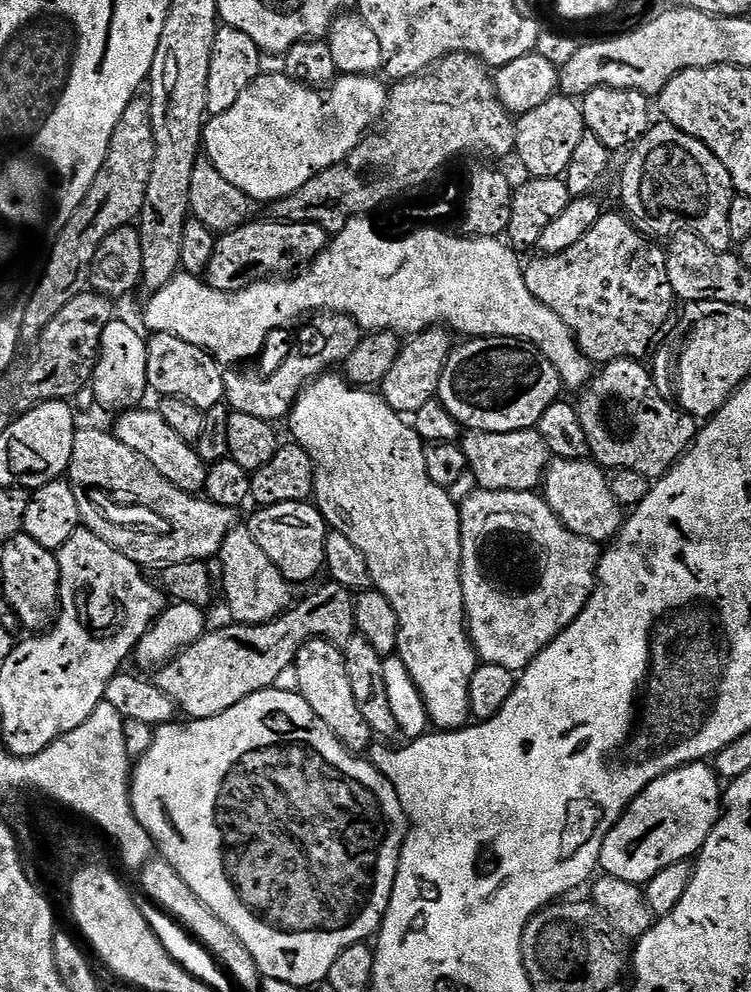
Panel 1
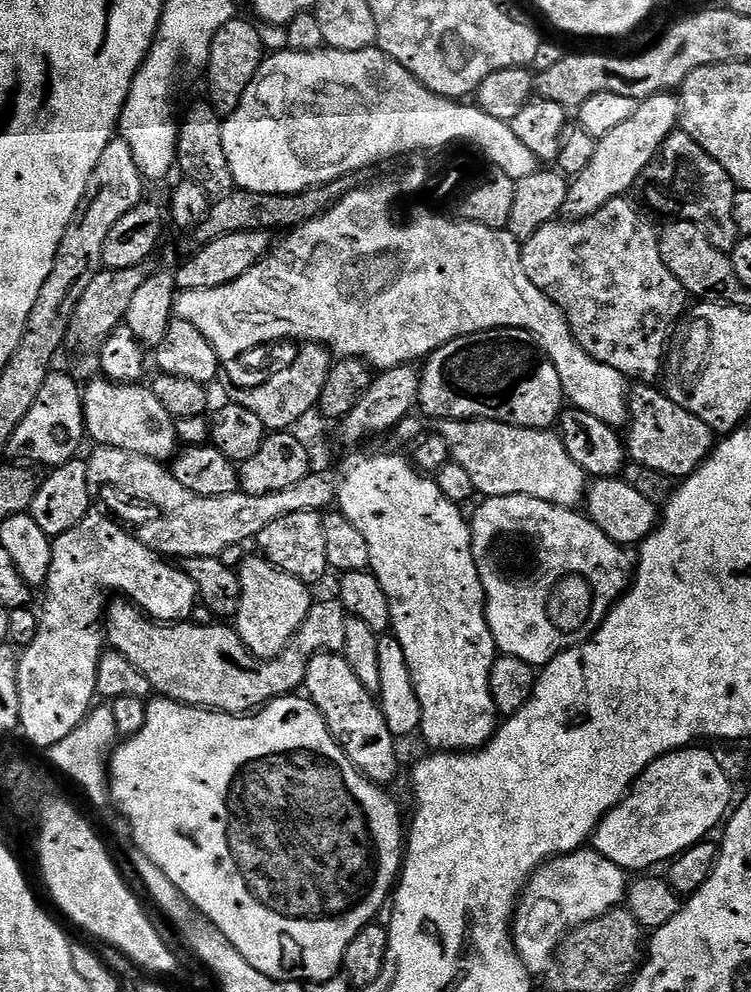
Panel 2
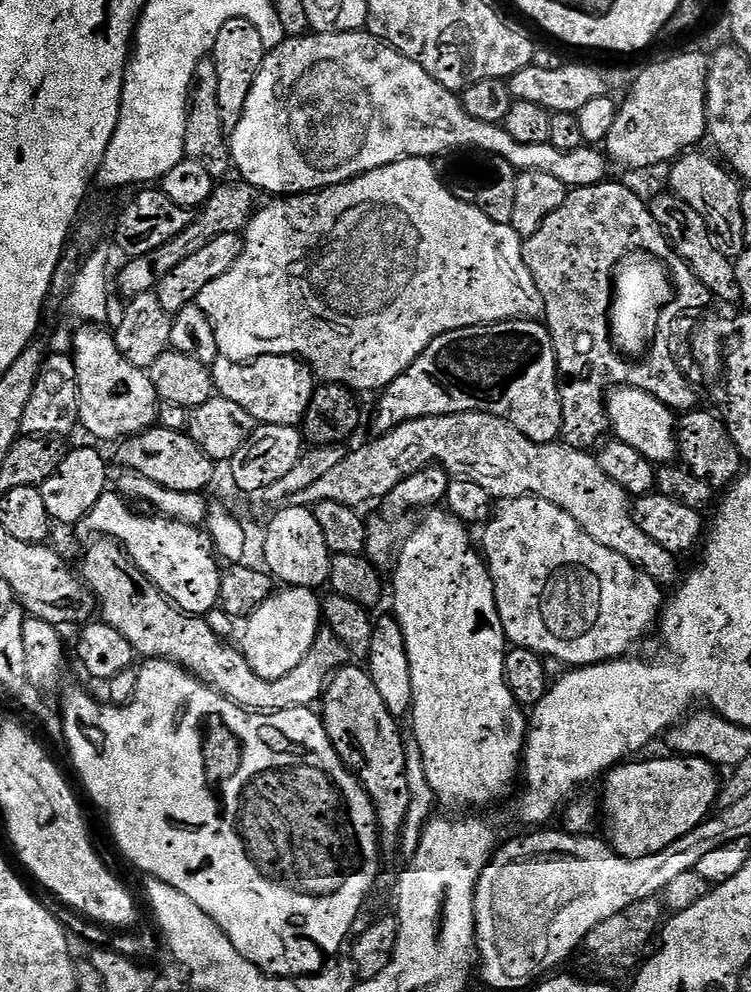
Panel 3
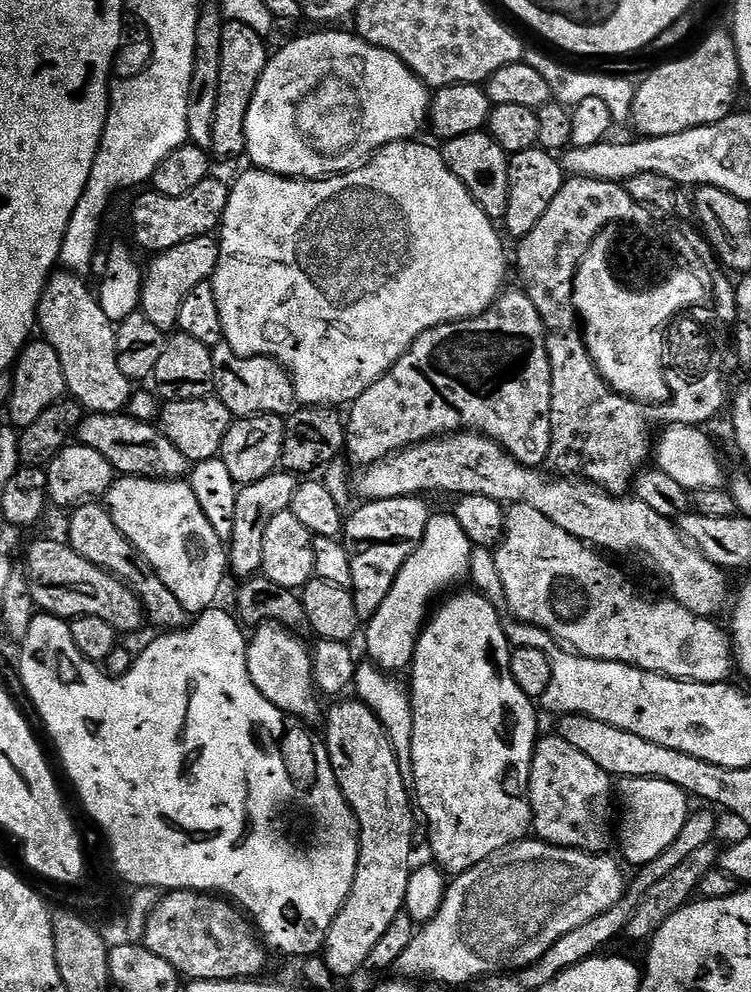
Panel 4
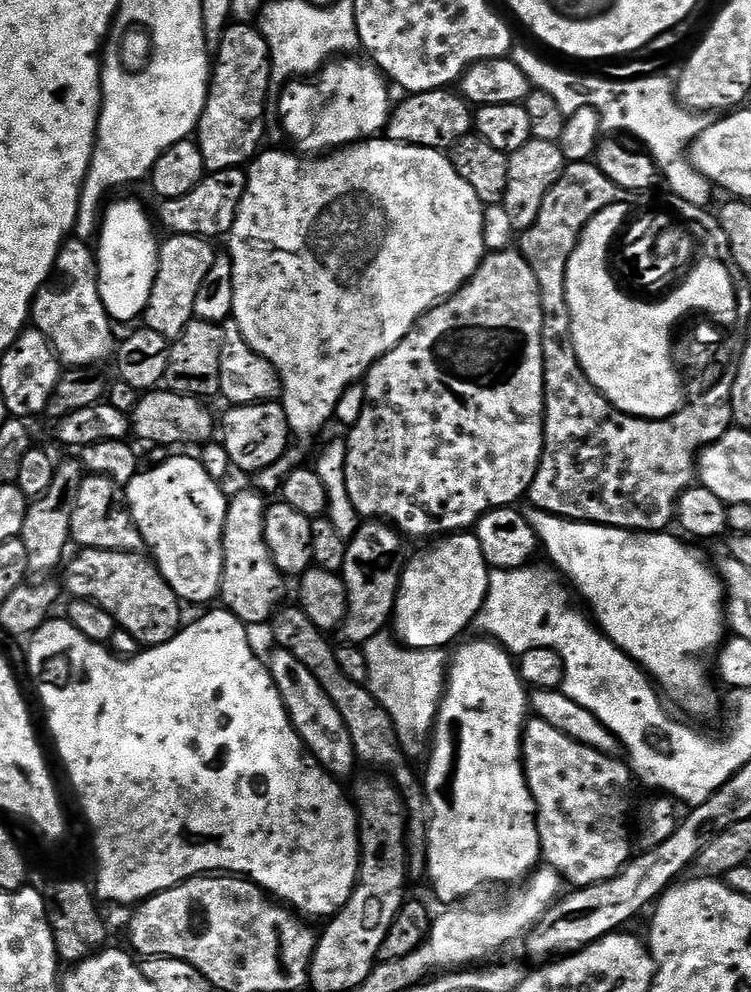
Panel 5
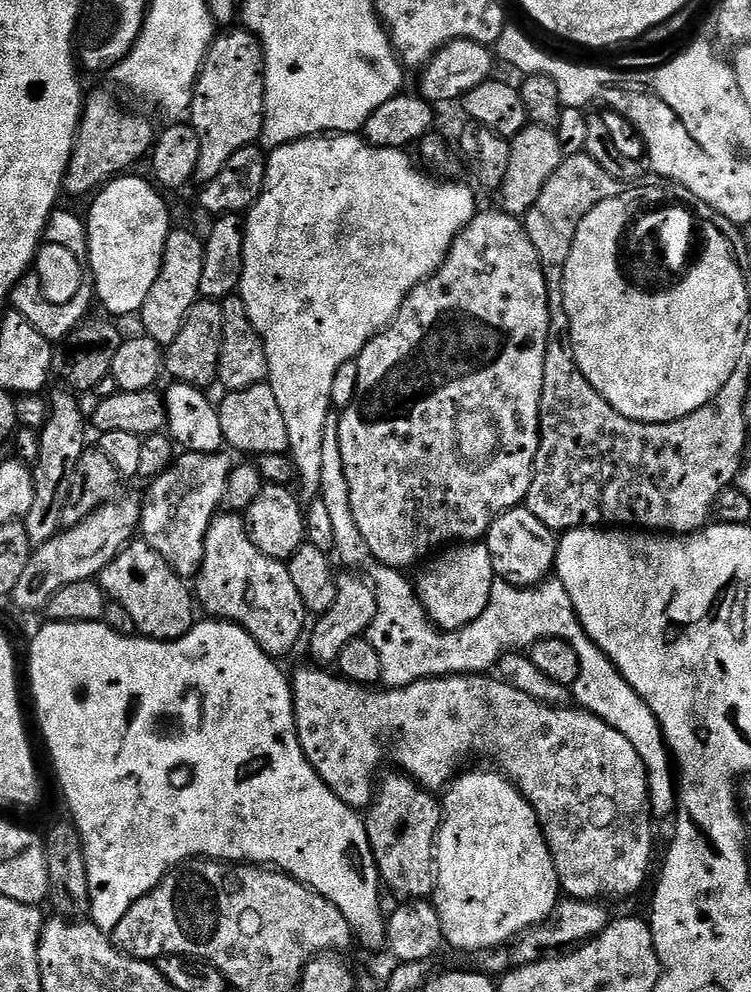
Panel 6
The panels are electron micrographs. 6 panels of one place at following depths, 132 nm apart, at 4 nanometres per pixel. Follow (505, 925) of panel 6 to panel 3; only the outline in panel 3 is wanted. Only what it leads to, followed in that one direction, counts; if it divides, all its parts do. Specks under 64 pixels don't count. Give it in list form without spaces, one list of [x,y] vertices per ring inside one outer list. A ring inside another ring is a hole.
[[[432,510],[428,516],[412,533],[407,533],[406,539],[399,545],[394,556],[394,567],[392,572],[392,584],[390,580],[390,600],[392,596],[391,615],[398,622],[402,630],[402,638],[406,642],[406,654],[410,662],[410,686],[412,687],[412,710],[410,721],[412,720],[412,732],[416,742],[416,752],[420,760],[424,763],[424,780],[428,783],[428,788],[436,792],[440,799],[440,804],[444,808],[460,808],[463,804],[492,804],[495,800],[500,800],[512,788],[512,783],[517,783],[522,772],[522,753],[524,750],[524,737],[528,734],[528,720],[525,709],[510,694],[506,686],[504,677],[504,653],[506,651],[506,641],[500,615],[496,609],[496,595],[494,594],[494,582],[488,572],[488,565],[485,564],[483,555],[472,545],[472,540],[468,537],[469,529],[463,522],[456,519],[447,510]]]

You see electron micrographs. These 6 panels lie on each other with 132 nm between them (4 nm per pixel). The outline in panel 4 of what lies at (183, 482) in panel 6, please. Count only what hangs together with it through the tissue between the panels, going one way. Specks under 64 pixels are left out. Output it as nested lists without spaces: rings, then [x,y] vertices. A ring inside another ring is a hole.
[[[120,476],[112,481],[112,488],[106,497],[106,507],[109,514],[114,518],[114,526],[118,526],[118,530],[122,530],[122,534],[128,541],[144,555],[144,560],[150,562],[150,566],[156,571],[158,578],[162,578],[162,582],[166,582],[166,590],[170,590],[170,594],[174,594],[174,598],[178,598],[178,602],[184,607],[185,613],[207,613],[211,609],[208,607],[220,596],[220,587],[224,584],[224,572],[226,576],[226,569],[228,568],[228,553],[226,551],[226,542],[214,532],[210,519],[206,518],[206,514],[203,513],[202,506],[199,505],[198,498],[195,497],[194,490],[191,488],[189,481],[187,479],[151,480],[145,476]]]

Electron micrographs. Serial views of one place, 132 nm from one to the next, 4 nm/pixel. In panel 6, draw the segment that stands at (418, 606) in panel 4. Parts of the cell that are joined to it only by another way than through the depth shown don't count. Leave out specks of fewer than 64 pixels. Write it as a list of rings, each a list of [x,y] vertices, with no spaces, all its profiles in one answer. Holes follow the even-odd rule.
[[[465,542],[449,547],[441,551],[424,570],[420,580],[415,581],[416,593],[420,595],[428,619],[445,632],[456,632],[474,623],[486,610],[492,587],[498,583],[494,562],[490,562],[490,550],[484,542]]]

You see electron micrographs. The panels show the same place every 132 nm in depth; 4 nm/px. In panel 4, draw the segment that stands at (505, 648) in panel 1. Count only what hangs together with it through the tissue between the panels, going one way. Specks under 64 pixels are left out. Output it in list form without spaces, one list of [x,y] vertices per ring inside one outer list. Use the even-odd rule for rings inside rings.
[[[513,504],[506,512],[506,526],[504,527],[504,539],[496,545],[494,549],[496,557],[496,565],[498,566],[498,574],[502,578],[502,586],[504,587],[504,600],[506,604],[512,607],[512,612],[517,621],[533,624],[536,628],[547,632],[553,640],[561,645],[567,646],[577,656],[585,656],[586,658],[594,658],[595,660],[609,660],[610,662],[622,662],[629,664],[635,668],[641,668],[647,672],[657,672],[663,676],[669,676],[675,680],[689,680],[695,684],[723,684],[729,679],[728,676],[734,672],[734,649],[729,633],[724,632],[716,625],[715,619],[706,616],[695,616],[690,610],[683,608],[678,601],[671,598],[663,598],[657,604],[651,604],[644,596],[636,593],[636,588],[632,584],[624,581],[624,576],[605,558],[595,547],[589,546],[583,540],[574,538],[566,530],[562,530],[562,526],[558,526],[554,522],[550,522],[550,518],[546,518],[546,514],[542,514],[542,510],[534,510],[534,506],[529,504]]]

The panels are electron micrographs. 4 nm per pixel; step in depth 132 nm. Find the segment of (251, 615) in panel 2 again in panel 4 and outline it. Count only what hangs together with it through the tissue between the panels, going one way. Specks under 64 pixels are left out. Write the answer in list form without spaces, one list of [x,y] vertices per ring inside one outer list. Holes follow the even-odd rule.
[[[265,622],[255,629],[248,650],[248,673],[258,690],[271,704],[287,715],[301,721],[321,719],[320,700],[315,680],[312,678],[312,653],[309,645],[299,640],[295,631]]]

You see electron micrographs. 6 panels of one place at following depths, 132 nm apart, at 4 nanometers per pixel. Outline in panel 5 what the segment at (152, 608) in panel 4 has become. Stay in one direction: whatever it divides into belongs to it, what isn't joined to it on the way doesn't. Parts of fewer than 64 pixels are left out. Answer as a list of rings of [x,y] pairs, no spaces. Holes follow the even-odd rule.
[[[91,474],[85,475],[78,486],[78,498],[74,502],[74,514],[70,514],[71,543],[81,549],[97,548],[115,552],[145,551],[144,539],[138,526],[132,521],[128,505],[124,503],[121,485]]]

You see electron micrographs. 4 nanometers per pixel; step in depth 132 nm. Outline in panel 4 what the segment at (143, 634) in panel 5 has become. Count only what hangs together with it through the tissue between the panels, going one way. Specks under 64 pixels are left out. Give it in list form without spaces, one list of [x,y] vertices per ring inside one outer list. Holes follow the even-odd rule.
[[[63,539],[34,541],[28,548],[26,571],[30,594],[41,613],[61,618],[106,618],[106,622],[110,622],[110,626],[114,626],[120,634],[136,632],[146,624],[144,607],[131,587],[82,558],[82,554],[78,554]]]

